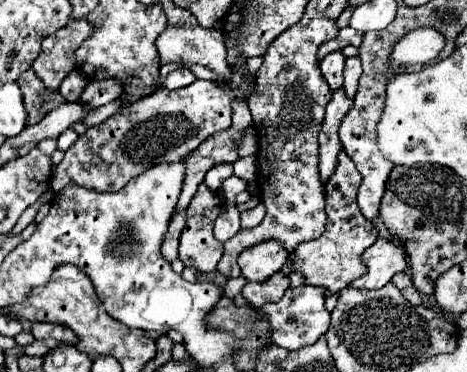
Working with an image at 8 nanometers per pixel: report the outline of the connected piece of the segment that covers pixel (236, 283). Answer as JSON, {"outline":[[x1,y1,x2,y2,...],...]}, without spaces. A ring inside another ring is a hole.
{"outline":[[239,276,239,278,229,278,227,280,227,284,223,286,223,290,225,290,225,296,231,296,233,298,233,302,237,302,237,306,245,306,247,302,245,302,245,298,241,296,241,290,243,290,243,286,247,284,247,280,243,278,243,276]]}

